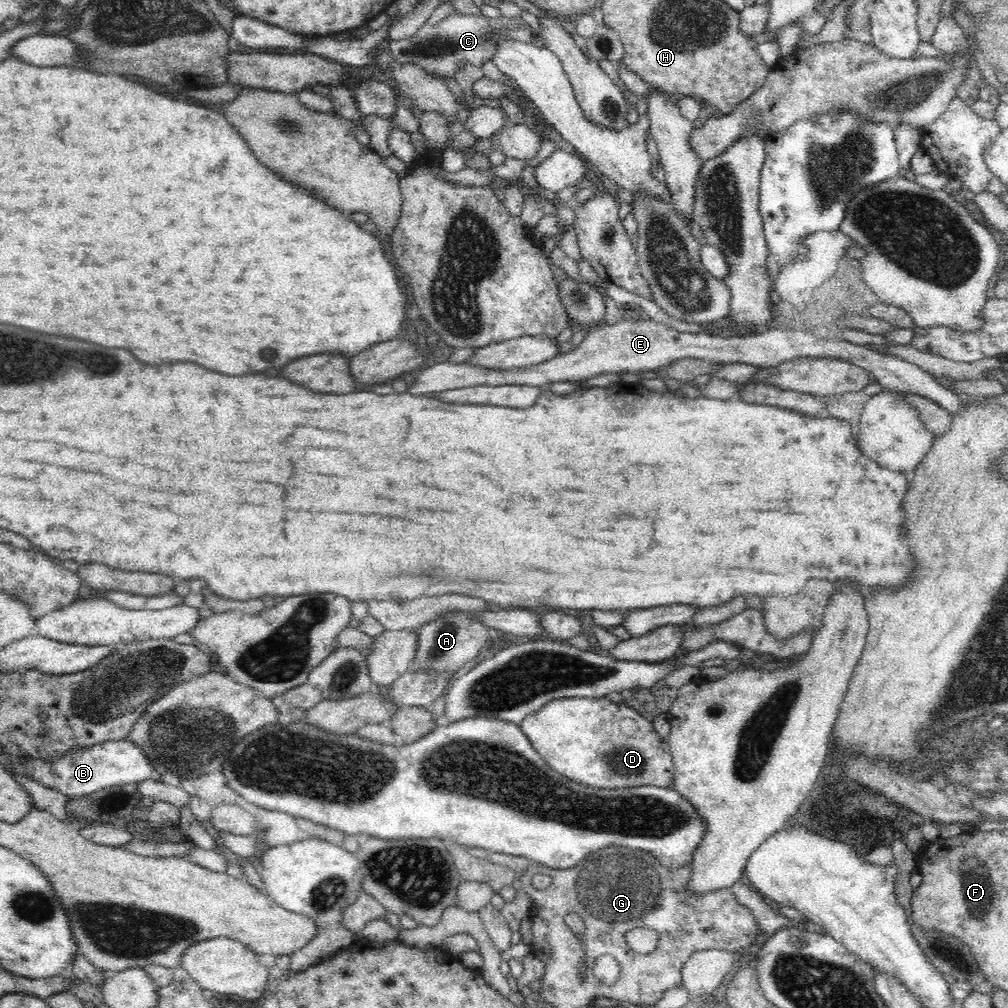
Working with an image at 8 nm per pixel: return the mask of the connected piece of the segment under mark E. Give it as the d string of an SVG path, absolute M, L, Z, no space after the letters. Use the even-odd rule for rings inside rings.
M632 312L624 320L618 318L613 325L606 323L592 330L588 330L579 347L561 355L556 355L546 362L528 366L526 368L510 368L510 370L490 370L481 366L472 366L464 363L449 363L443 357L433 366L426 367L415 375L415 381L407 385L406 393L414 396L426 394L426 392L444 392L454 388L466 388L486 384L488 386L504 386L504 384L524 384L528 386L542 386L546 382L572 382L586 381L598 374L610 374L610 372L633 372L642 371L661 372L667 364L679 358L701 358L709 362L734 364L742 362L752 366L778 366L794 358L835 358L857 364L867 370L887 390L910 393L924 396L942 406L950 414L965 409L964 397L950 389L940 385L936 378L919 366L906 360L894 358L884 353L878 353L860 344L854 344L846 340L820 339L814 334L801 328L785 329L772 327L761 330L760 333L748 335L734 335L722 337L710 333L678 332L674 328L658 323L654 320L644 321L638 312Z

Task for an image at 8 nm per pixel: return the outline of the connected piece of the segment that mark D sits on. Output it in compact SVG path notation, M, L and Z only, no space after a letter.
M607 697L552 700L526 716L520 730L558 774L578 784L601 789L673 784L675 768L669 743L634 708L614 704Z

